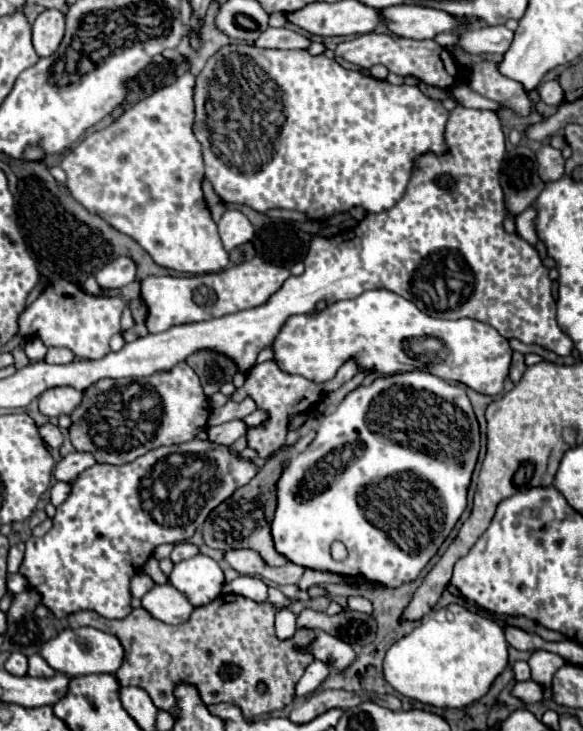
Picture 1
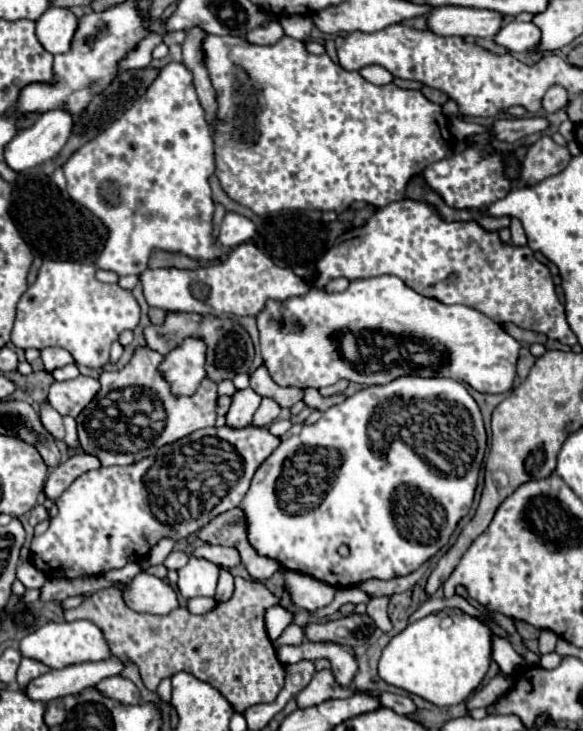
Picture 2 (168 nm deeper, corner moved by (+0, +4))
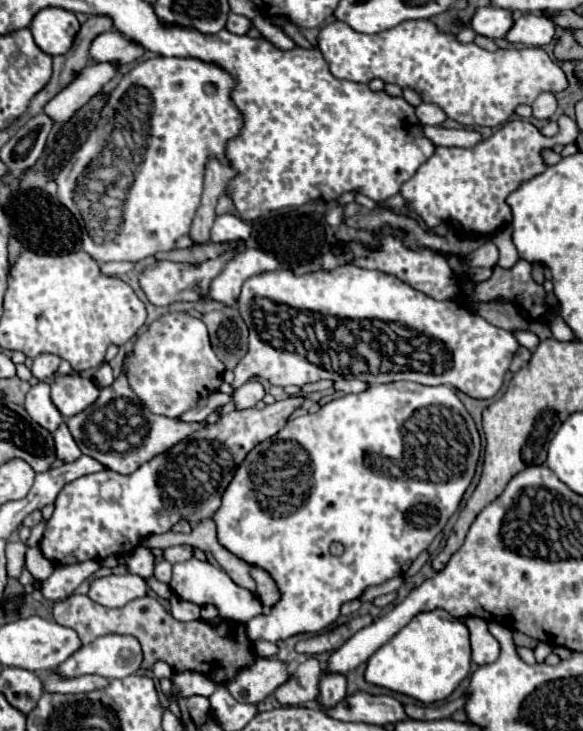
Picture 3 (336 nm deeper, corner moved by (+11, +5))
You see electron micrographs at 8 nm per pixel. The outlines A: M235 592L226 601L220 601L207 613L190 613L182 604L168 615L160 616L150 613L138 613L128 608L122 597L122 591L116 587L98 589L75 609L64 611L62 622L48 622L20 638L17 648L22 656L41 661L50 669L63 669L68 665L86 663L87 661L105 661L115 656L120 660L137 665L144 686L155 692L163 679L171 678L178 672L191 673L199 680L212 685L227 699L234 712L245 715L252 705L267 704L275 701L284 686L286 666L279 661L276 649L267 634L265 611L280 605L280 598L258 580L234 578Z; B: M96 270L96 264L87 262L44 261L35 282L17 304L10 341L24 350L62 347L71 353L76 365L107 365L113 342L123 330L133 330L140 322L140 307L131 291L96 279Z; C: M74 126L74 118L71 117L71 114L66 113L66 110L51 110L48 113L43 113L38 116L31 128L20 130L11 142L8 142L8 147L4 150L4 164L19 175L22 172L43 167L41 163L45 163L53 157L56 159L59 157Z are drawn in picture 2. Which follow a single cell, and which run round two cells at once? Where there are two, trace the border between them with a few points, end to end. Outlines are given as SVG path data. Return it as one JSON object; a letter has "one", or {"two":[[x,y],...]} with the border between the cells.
{"A":{"two":[[64,620],[90,620],[102,632],[112,655]]},"B":"one","C":"one"}

